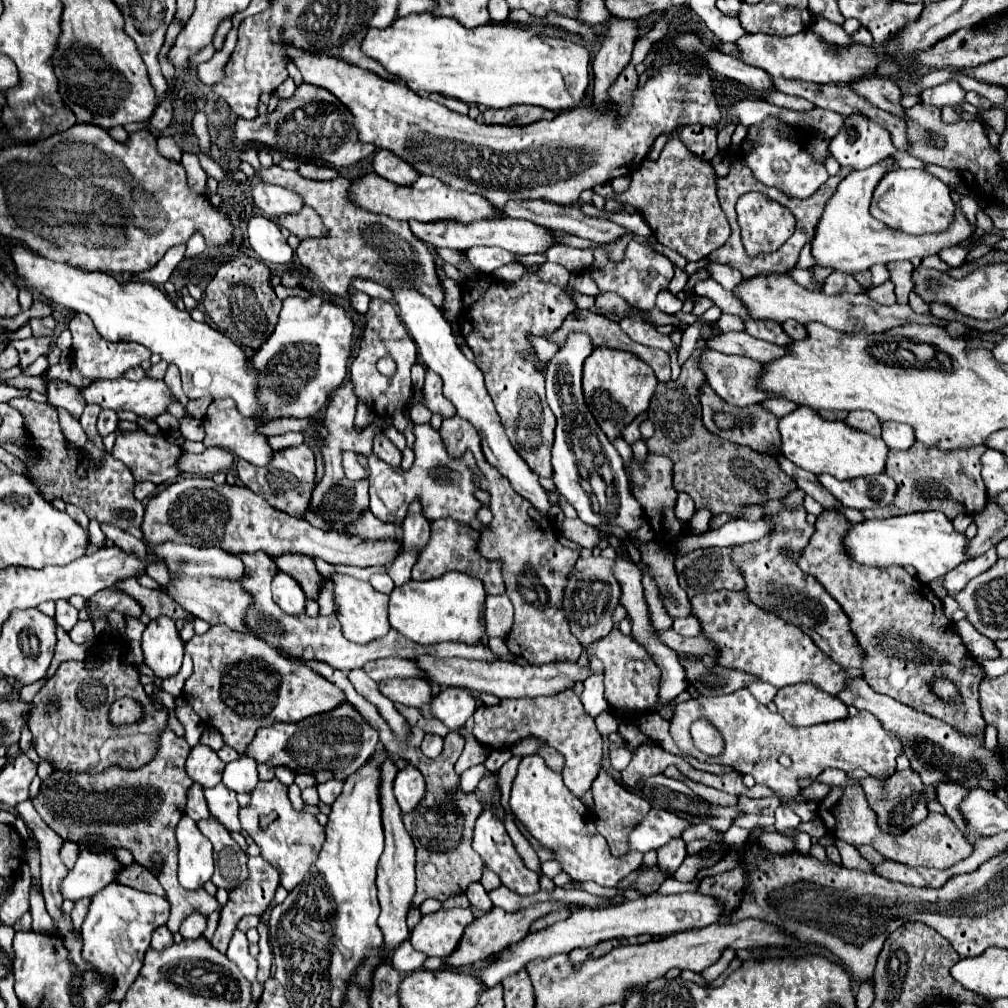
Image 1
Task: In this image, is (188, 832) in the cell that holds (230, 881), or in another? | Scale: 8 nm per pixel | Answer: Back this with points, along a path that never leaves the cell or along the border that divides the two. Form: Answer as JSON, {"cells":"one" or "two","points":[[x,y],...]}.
{"cells":"two","points":[[197,822],[198,829],[213,845],[215,871],[211,880]]}

